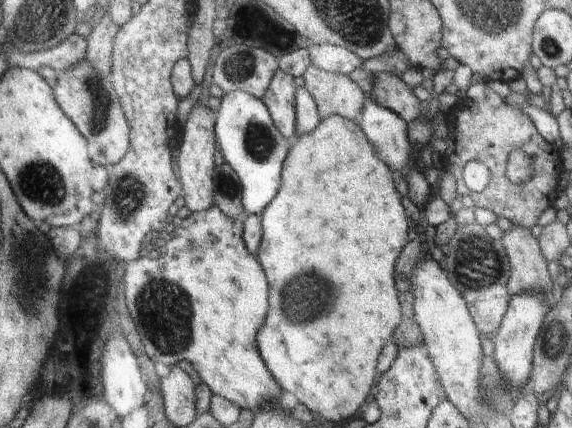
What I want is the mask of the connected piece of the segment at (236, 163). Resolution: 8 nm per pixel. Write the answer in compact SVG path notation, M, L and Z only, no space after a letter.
M235 90L223 94L215 133L219 151L233 168L242 185L242 206L247 213L260 216L273 200L281 185L282 163L292 141L280 134L263 100Z

